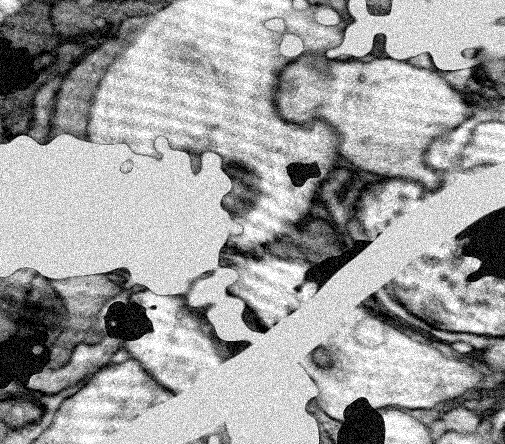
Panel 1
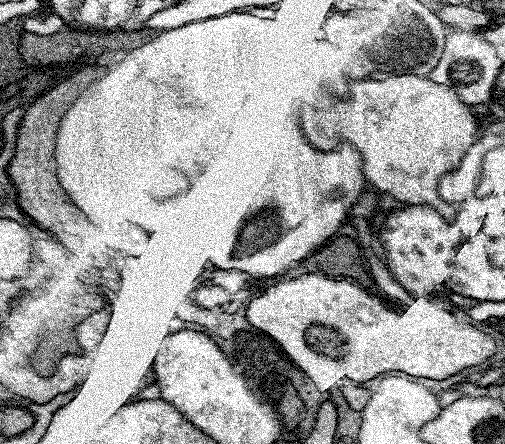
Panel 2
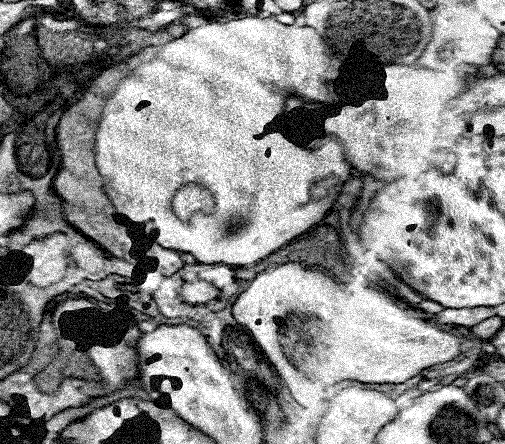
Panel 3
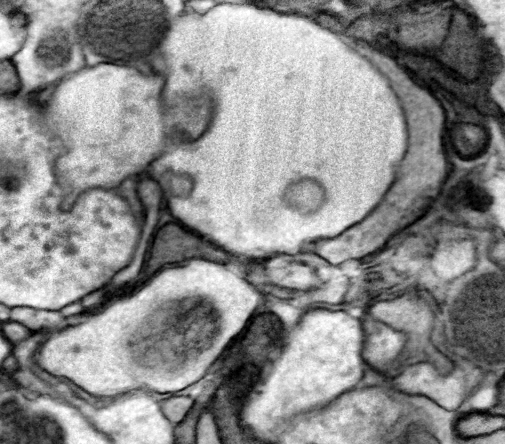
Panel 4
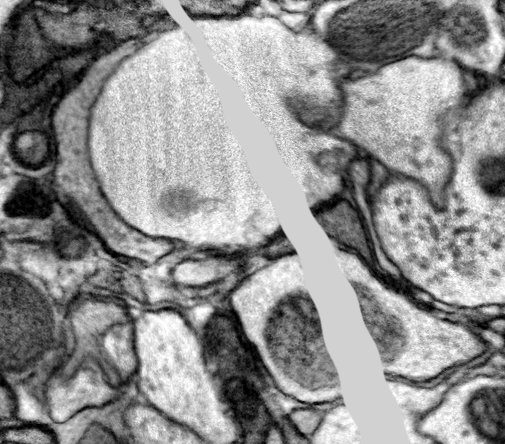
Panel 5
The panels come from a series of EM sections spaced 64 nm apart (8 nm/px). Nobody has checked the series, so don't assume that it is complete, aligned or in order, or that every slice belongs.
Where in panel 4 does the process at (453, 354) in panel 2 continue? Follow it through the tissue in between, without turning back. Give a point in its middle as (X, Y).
(98, 356)

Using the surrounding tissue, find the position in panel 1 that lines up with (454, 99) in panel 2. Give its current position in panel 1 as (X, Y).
(437, 80)

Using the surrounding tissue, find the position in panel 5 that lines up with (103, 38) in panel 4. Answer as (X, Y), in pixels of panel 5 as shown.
(412, 31)

